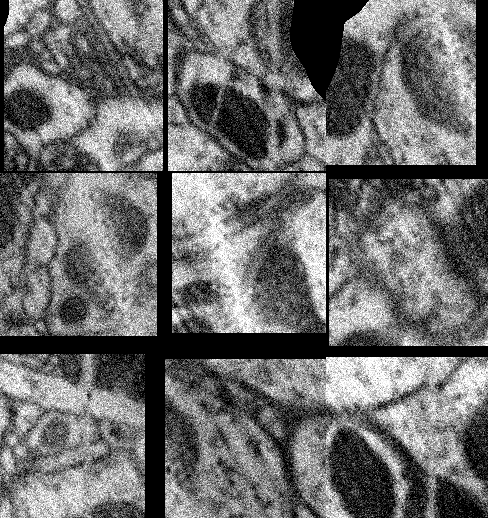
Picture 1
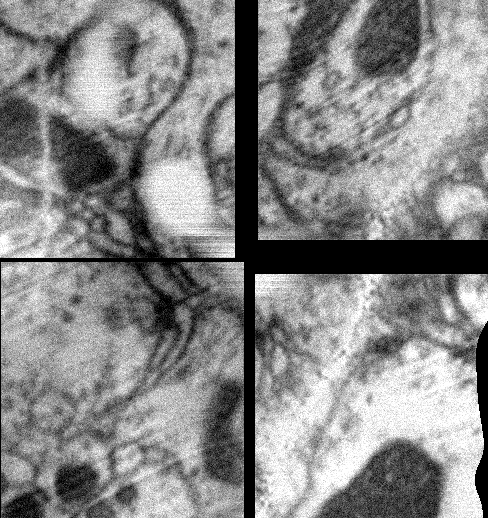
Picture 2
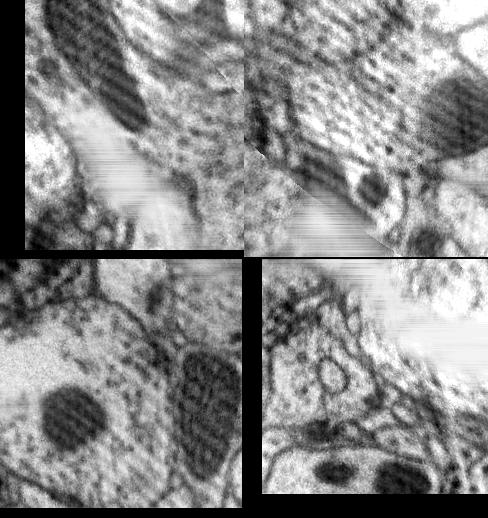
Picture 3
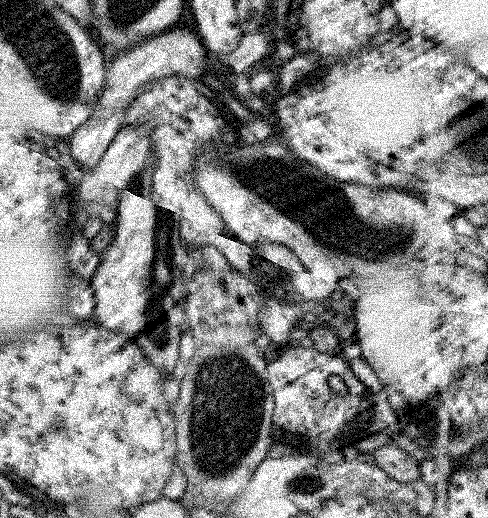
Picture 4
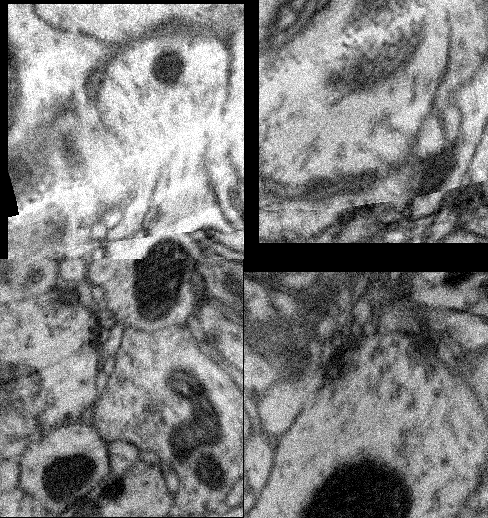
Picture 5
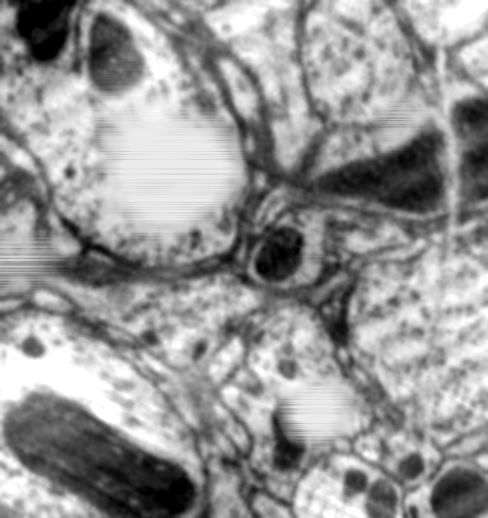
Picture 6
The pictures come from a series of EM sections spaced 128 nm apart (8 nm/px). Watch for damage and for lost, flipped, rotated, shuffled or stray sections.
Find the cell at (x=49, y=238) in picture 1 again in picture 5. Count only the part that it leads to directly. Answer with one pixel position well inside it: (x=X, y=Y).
(x=257, y=459)

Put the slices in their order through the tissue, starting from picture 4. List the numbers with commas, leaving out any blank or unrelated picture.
4, 3, 6, 2, 5, 1

